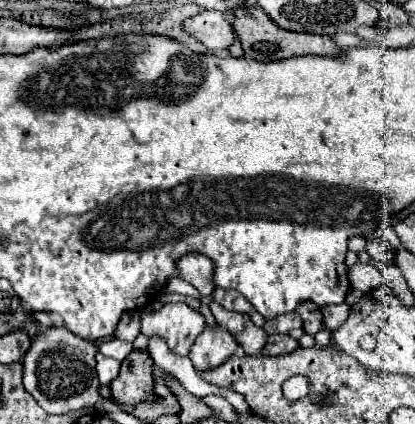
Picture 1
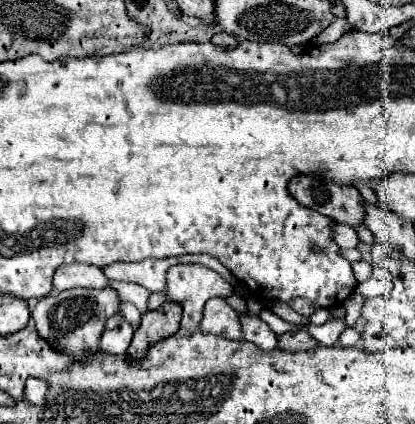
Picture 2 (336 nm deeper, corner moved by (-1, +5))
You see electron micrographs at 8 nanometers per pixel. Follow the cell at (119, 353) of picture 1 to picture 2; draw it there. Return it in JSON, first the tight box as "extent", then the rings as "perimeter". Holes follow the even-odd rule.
{"extent":[119,301,141,327],"perimeter":[[[121,301],[121,305],[119,305],[119,313],[133,325],[133,327],[137,327],[139,325],[139,317],[141,317],[141,313],[131,305],[131,303],[125,303],[125,301]]]}

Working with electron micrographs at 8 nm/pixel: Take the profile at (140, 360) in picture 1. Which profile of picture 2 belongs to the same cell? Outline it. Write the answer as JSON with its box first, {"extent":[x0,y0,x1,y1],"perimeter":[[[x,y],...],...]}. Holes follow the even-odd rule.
{"extent":[127,301,181,359],"perimeter":[[[165,301],[159,309],[147,311],[141,315],[141,325],[135,329],[135,337],[127,353],[135,359],[143,357],[151,343],[157,343],[165,337],[171,337],[179,329],[181,305],[175,301]]]}

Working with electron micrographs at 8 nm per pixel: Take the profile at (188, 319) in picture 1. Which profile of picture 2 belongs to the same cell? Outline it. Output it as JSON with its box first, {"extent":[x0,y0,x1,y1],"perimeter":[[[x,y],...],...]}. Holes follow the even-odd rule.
{"extent":[167,265,233,331],"perimeter":[[[175,265],[167,271],[167,297],[183,307],[181,331],[197,331],[203,307],[211,297],[233,295],[233,285],[203,265]]]}

